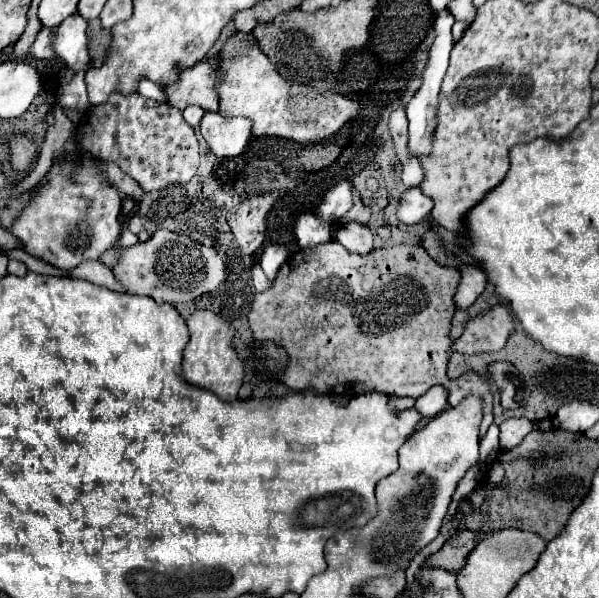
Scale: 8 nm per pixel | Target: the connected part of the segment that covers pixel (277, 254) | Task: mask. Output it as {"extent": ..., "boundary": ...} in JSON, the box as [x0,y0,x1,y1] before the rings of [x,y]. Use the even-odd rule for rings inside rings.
{"extent":[261,244,289,286],"boundary":[[[271,244],[271,246],[267,246],[267,248],[263,250],[261,268],[263,268],[263,272],[265,272],[267,280],[269,280],[269,286],[273,286],[279,268],[281,268],[283,262],[287,260],[287,254],[289,254],[289,250],[287,250],[285,246],[275,246],[275,244]]]}

